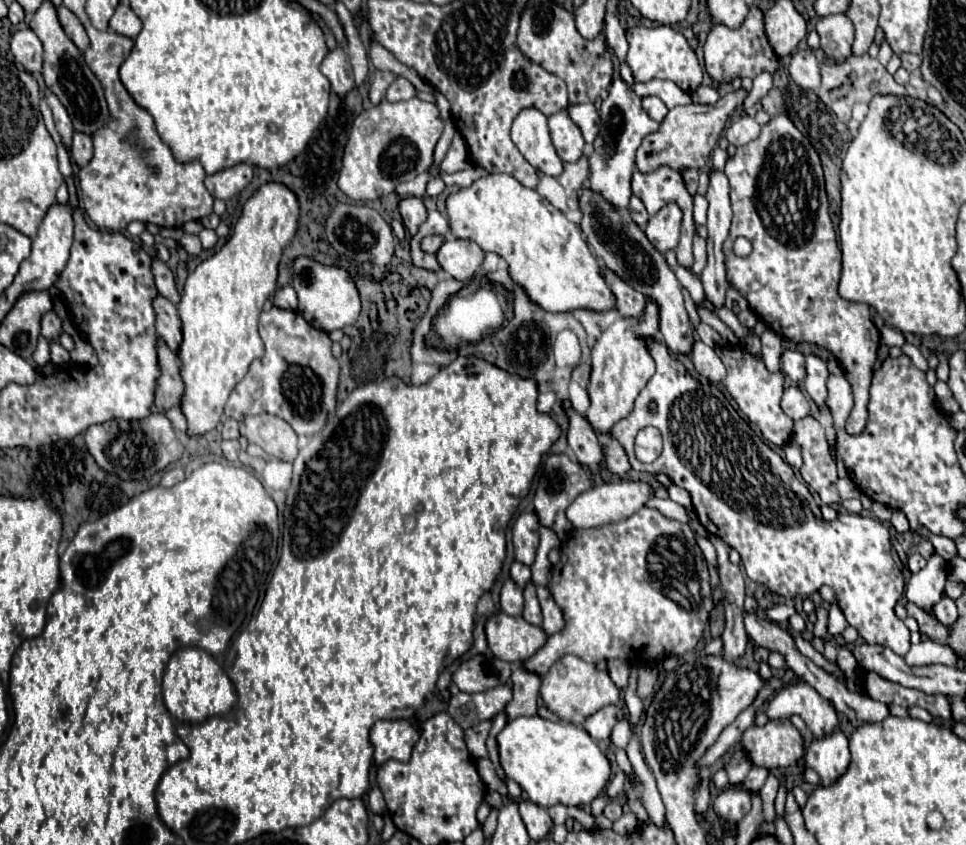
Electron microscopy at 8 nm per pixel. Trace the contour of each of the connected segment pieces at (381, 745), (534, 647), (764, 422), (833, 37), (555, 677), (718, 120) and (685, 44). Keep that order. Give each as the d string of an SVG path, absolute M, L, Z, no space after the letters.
M379 721L369 731L369 743L373 745L375 765L383 765L389 759L409 761L411 749L417 741L417 725L413 721Z
M495 613L485 625L485 633L493 655L509 663L529 659L547 641L547 633L541 627L507 613Z
M723 347L723 349L717 349L717 355L721 357L723 365L727 367L727 377L723 379L723 385L727 387L729 395L737 401L739 409L749 417L749 421L753 421L759 427L761 435L769 443L773 443L775 447L783 447L791 439L791 429L793 429L793 419L787 417L783 413L783 409L779 407L785 375L781 371L777 371L777 373L767 371L761 359L757 359L751 353L745 353L741 347L737 347L737 349Z
M833 15L819 19L815 25L815 31L819 33L821 39L821 49L823 53L835 61L843 63L851 55L851 45L853 45L853 23L849 17Z
M565 655L549 673L541 679L541 697L549 711L565 723L583 725L587 717L597 713L601 707L613 705L619 701L619 689L611 681L607 671L597 671L593 663L581 661L577 655Z
M745 89L739 91L731 91L725 97L721 97L717 103L713 105L683 105L683 107L673 107L669 109L669 113L665 115L665 119L659 123L659 129L655 133L649 133L641 147L637 149L637 159L635 165L641 173L651 173L661 165L671 167L677 173L685 173L687 169L703 169L709 159L711 159L711 151L717 145L717 139L725 127L725 123L729 121L731 111L743 103L743 99L747 97Z
M637 25L627 29L627 41L629 41L629 51L625 61L631 67L635 81L645 83L651 79L669 79L687 93L693 93L701 85L703 71L699 67L695 51L689 47L689 41L683 37L683 33L671 29L669 25L661 25L653 29Z

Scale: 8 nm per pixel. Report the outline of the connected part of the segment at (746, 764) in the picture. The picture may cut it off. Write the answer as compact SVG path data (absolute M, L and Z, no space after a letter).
M737 749L733 753L729 765L725 767L727 777L729 777L729 783L735 785L735 787L743 785L743 781L745 781L745 777L747 777L747 773L749 773L751 767L753 767L753 763L749 761L749 755L743 749Z

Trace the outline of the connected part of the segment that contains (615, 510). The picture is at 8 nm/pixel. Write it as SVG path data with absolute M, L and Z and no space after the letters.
M619 481L619 483L603 483L587 489L581 493L567 509L567 519L573 523L575 529L587 529L587 527L601 527L607 523L623 521L631 517L635 511L645 507L649 501L651 485L645 481Z

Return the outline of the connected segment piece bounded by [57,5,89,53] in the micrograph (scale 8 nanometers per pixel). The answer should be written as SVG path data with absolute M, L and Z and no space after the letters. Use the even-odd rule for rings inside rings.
M63 5L57 9L57 13L59 13L59 21L61 21L65 33L67 33L69 39L77 45L77 49L83 53L83 51L89 47L89 37L87 37L87 33L85 33L81 21L79 21L67 7L63 7Z

